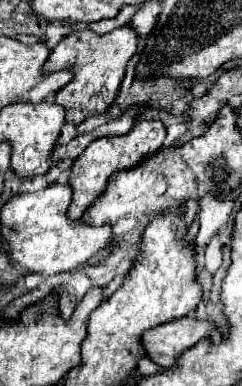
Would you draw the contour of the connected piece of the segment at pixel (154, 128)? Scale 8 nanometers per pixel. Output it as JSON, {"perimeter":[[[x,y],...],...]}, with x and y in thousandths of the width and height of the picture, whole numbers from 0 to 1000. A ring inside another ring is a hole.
{"perimeter":[[[566,313],[550,324],[550,334],[533,339],[533,350],[417,355],[417,360],[384,365],[343,391],[343,402],[310,412],[310,422],[293,433],[285,479],[293,479],[293,495],[302,495],[302,516],[293,516],[277,562],[318,573],[351,552],[351,541],[426,500],[426,490],[442,479],[442,464],[475,443],[550,438],[550,427],[574,427],[599,407],[649,396],[674,381],[674,360],[682,360],[682,324],[665,313]]]}

